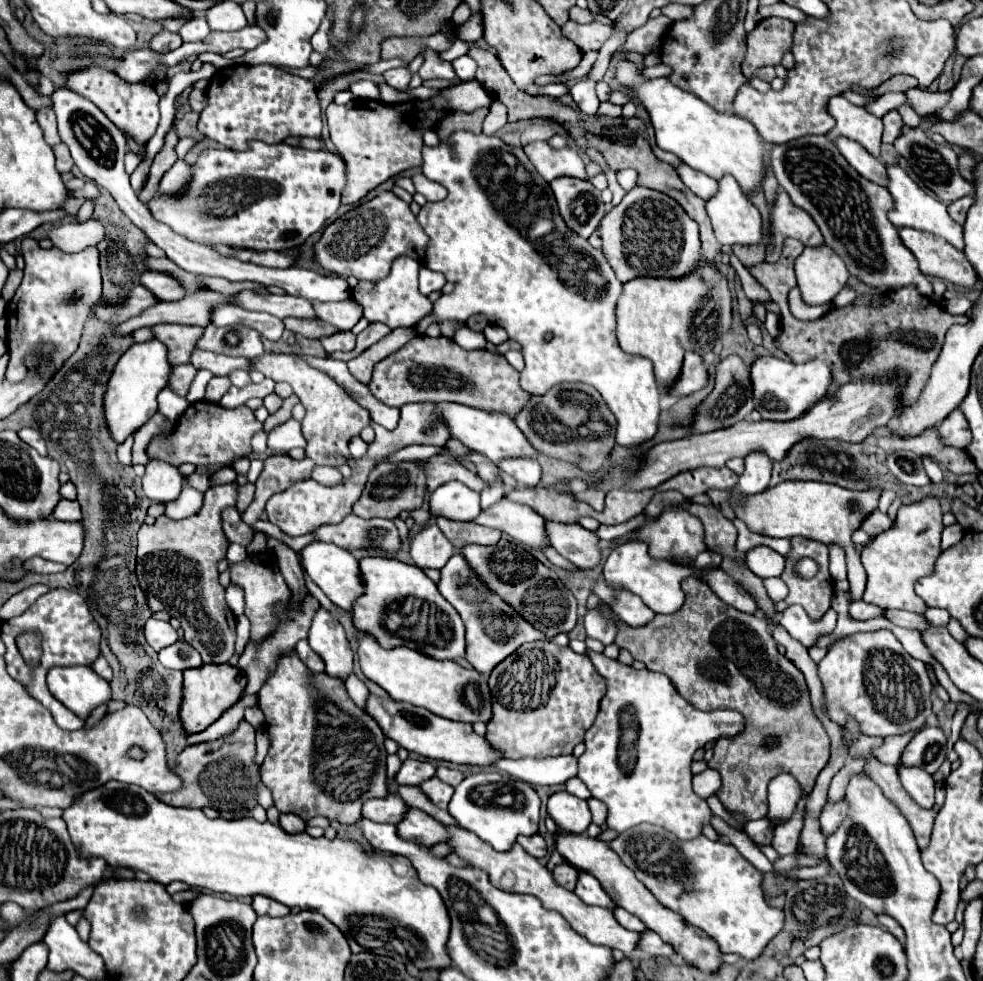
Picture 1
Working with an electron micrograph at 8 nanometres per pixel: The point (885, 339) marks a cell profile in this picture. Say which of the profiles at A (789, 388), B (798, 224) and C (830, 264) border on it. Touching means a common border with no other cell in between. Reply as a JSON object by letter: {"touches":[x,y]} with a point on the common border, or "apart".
{"A":{"touches":[818,359]},"B":{"touches":[781,248]},"C":{"touches":[793,268]}}

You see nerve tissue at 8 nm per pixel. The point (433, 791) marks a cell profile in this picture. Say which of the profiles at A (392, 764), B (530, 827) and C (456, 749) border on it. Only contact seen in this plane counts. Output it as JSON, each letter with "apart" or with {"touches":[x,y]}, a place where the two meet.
{"A":"apart","B":{"touches":[451,797]},"C":"apart"}

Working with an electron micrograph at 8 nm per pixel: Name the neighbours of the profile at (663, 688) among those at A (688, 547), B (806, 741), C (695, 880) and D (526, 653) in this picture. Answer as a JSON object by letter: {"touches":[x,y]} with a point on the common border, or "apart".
{"A":"apart","B":{"touches":[697,707]},"C":{"touches":[664,829]},"D":{"touches":[602,696]}}

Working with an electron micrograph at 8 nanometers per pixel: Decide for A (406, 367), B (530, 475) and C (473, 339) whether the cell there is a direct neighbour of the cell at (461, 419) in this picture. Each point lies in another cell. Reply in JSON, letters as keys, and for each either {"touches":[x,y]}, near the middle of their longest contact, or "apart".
{"A":{"touches":[477,407]},"B":{"touches":[518,456]},"C":"apart"}

